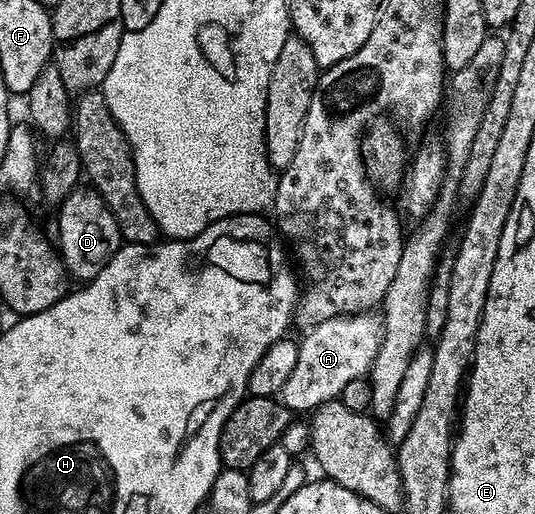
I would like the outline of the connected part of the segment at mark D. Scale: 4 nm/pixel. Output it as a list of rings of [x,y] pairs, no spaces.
[[[82,185],[75,189],[57,208],[58,239],[56,247],[62,256],[62,263],[74,281],[89,281],[95,279],[108,265],[108,261],[124,240],[116,225],[116,217],[108,209],[108,205],[98,196],[98,192],[89,186]]]

